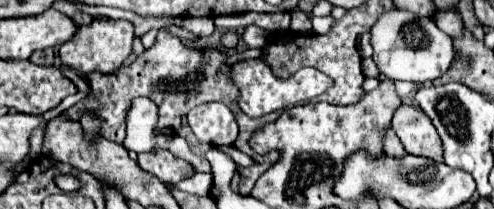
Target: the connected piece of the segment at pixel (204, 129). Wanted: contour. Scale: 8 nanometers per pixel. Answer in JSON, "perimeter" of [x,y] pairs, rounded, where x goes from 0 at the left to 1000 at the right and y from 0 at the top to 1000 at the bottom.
{"perimeter":[[[419,488],[419,498],[395,507],[379,545],[379,574],[403,679],[464,699],[480,660],[476,555],[447,488]]]}

